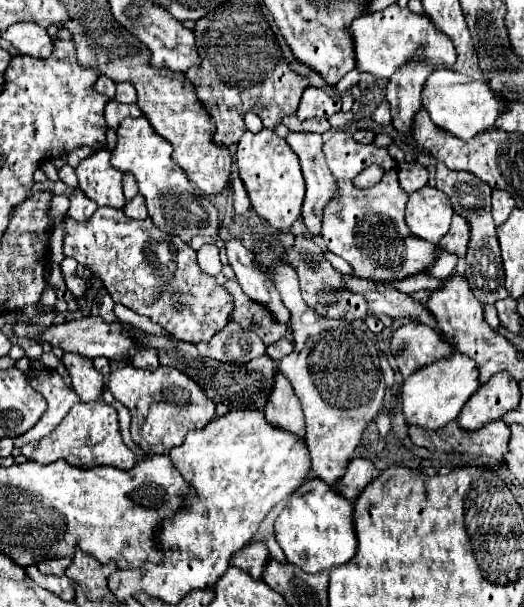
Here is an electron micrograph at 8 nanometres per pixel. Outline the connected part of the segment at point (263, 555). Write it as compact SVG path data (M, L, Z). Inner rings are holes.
M252 540L252 542L248 542L248 546L244 546L244 550L238 550L232 556L232 566L242 568L244 572L252 574L252 578L260 578L268 556L270 554L268 554L266 546L258 540Z

